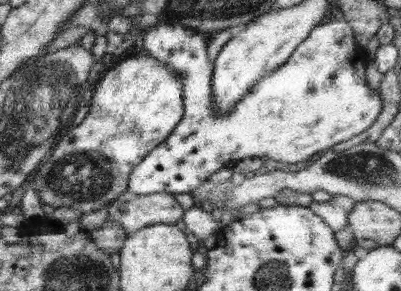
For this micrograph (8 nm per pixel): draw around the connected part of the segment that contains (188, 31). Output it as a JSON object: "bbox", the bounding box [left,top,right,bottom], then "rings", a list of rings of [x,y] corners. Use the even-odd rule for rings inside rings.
{"bbox":[128,18,382,193],"rings":[[[344,18],[328,19],[314,27],[280,68],[264,75],[226,114],[218,114],[213,103],[213,64],[207,56],[208,38],[209,35],[200,33],[195,28],[179,24],[161,22],[146,28],[145,51],[182,77],[184,114],[165,141],[136,165],[128,185],[129,193],[191,193],[205,184],[213,173],[224,168],[233,169],[246,157],[267,157],[285,163],[307,161],[337,143],[367,131],[382,110],[379,91],[371,89],[365,80],[365,68],[371,59],[365,49],[357,45],[351,26]]]}

